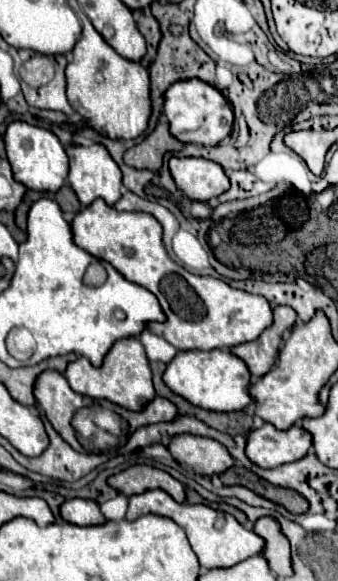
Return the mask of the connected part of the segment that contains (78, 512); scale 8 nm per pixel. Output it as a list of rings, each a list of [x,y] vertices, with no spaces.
[[[69,499],[61,505],[61,517],[73,525],[101,525],[105,515],[99,509],[99,503],[91,499]]]

